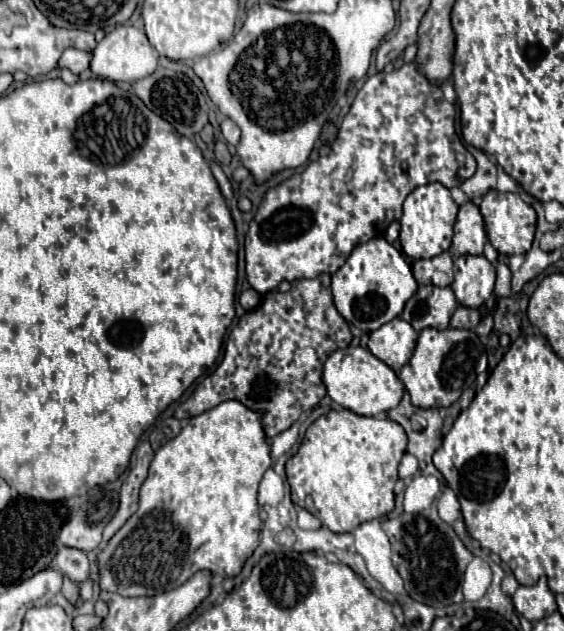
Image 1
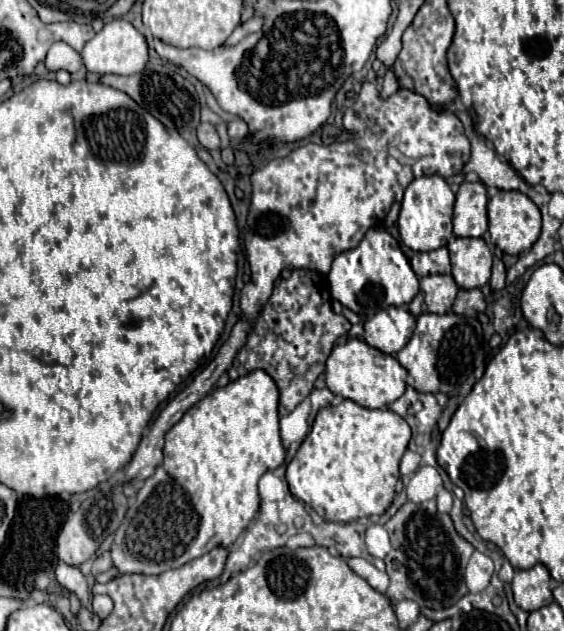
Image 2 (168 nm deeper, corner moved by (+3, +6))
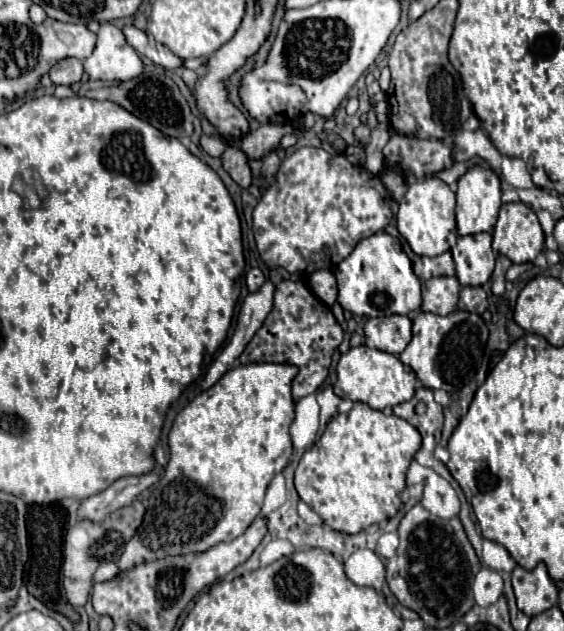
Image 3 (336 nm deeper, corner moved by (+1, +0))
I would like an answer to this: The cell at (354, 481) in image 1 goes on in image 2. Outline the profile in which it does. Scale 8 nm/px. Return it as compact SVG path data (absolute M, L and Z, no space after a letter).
M350 399L324 407L286 467L290 493L330 521L356 521L382 515L396 495L398 463L408 441L408 423L386 407L366 409Z

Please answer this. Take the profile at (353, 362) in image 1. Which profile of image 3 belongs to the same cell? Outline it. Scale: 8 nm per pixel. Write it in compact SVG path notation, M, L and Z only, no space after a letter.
M366 345L352 347L348 353L344 353L338 361L336 373L338 373L338 381L334 385L334 393L338 397L366 403L368 407L378 411L410 401L414 397L418 383L416 373L408 365L404 365L396 355L384 353L380 349L370 349Z

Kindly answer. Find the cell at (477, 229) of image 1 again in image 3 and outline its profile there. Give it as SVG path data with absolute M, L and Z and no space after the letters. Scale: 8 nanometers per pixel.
M474 165L460 179L456 189L456 223L460 235L474 235L482 231L492 231L498 219L498 211L502 207L502 191L500 177L488 167Z

